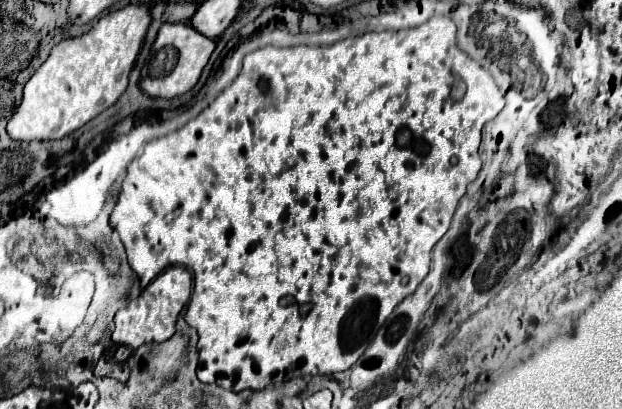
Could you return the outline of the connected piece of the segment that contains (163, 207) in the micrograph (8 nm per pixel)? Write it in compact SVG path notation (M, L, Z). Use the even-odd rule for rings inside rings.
M433 16L429 22L409 30L367 32L325 46L263 46L243 58L243 68L233 84L227 86L195 120L187 122L181 130L151 140L143 154L131 162L109 224L119 234L127 260L137 272L143 288L153 280L155 268L159 270L167 264L183 264L193 270L193 292L185 310L185 320L199 332L197 376L201 382L209 384L231 380L231 390L241 392L245 388L261 390L283 378L343 372L359 360L393 308L427 276L431 248L447 232L461 196L479 174L481 130L503 108L505 91L500 90L479 62L457 48L455 22L449 16ZM455 76L459 76L459 80L467 86L461 98L451 96ZM379 200L391 200L395 216L389 220L395 222L393 228L383 228L385 220L361 216L361 212Z

